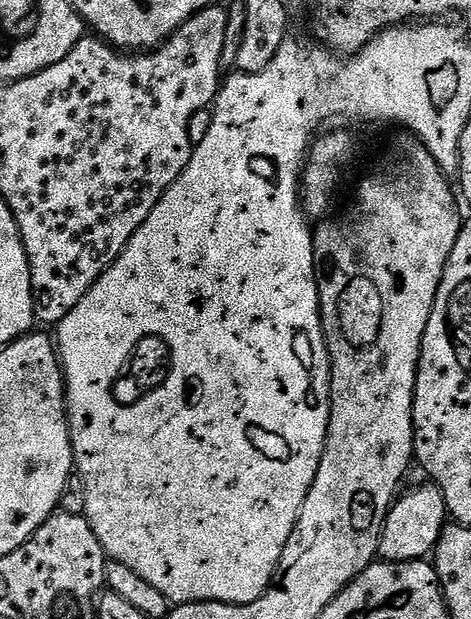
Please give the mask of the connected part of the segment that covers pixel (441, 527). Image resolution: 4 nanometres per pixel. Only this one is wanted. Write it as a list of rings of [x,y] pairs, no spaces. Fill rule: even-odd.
[[[423,482],[413,492],[399,497],[388,511],[384,529],[380,535],[381,561],[389,564],[401,564],[411,560],[423,560],[431,557],[436,551],[436,543],[444,533],[446,521],[449,519],[448,507],[444,496],[436,489],[435,484]]]

